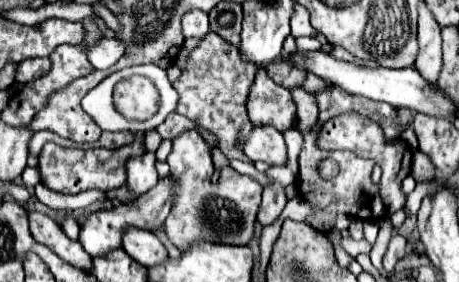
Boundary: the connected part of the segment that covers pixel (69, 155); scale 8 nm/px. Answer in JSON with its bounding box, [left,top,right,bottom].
[38,132,146,194]

